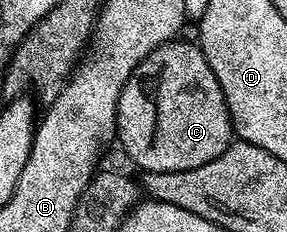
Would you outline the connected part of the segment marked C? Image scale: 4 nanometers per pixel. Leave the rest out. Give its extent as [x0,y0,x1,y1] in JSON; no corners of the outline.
[115,41,234,173]

